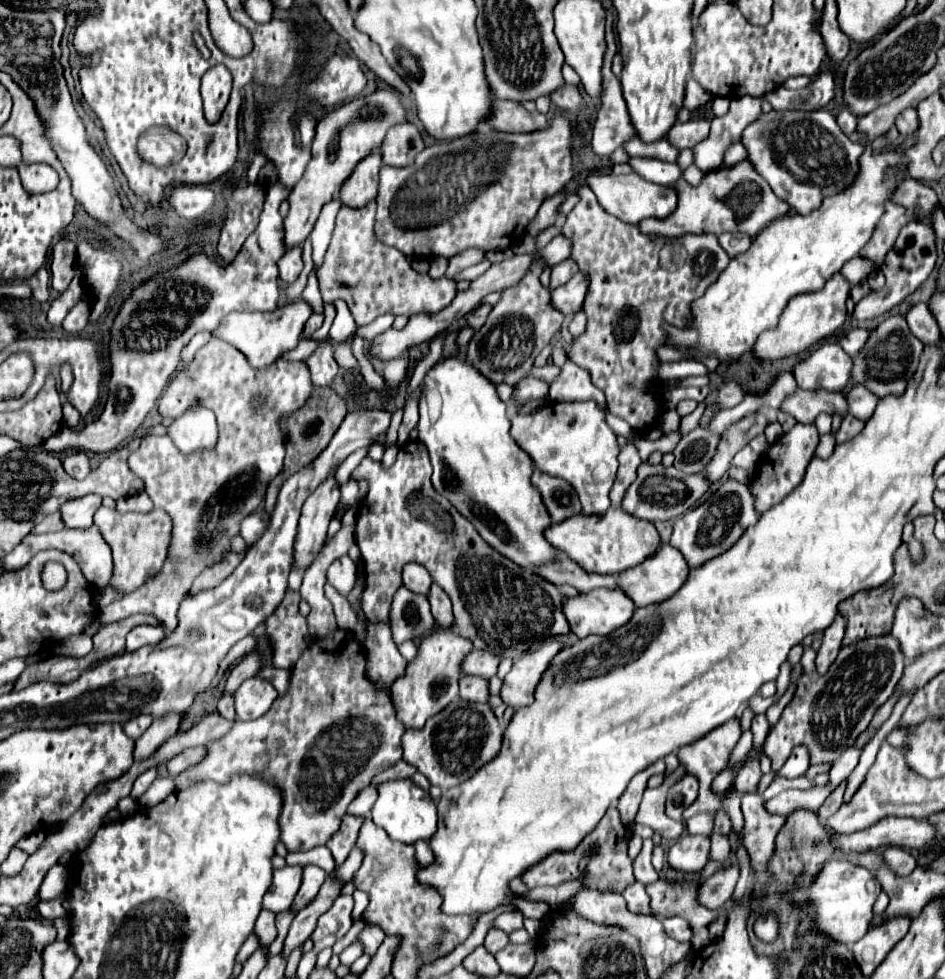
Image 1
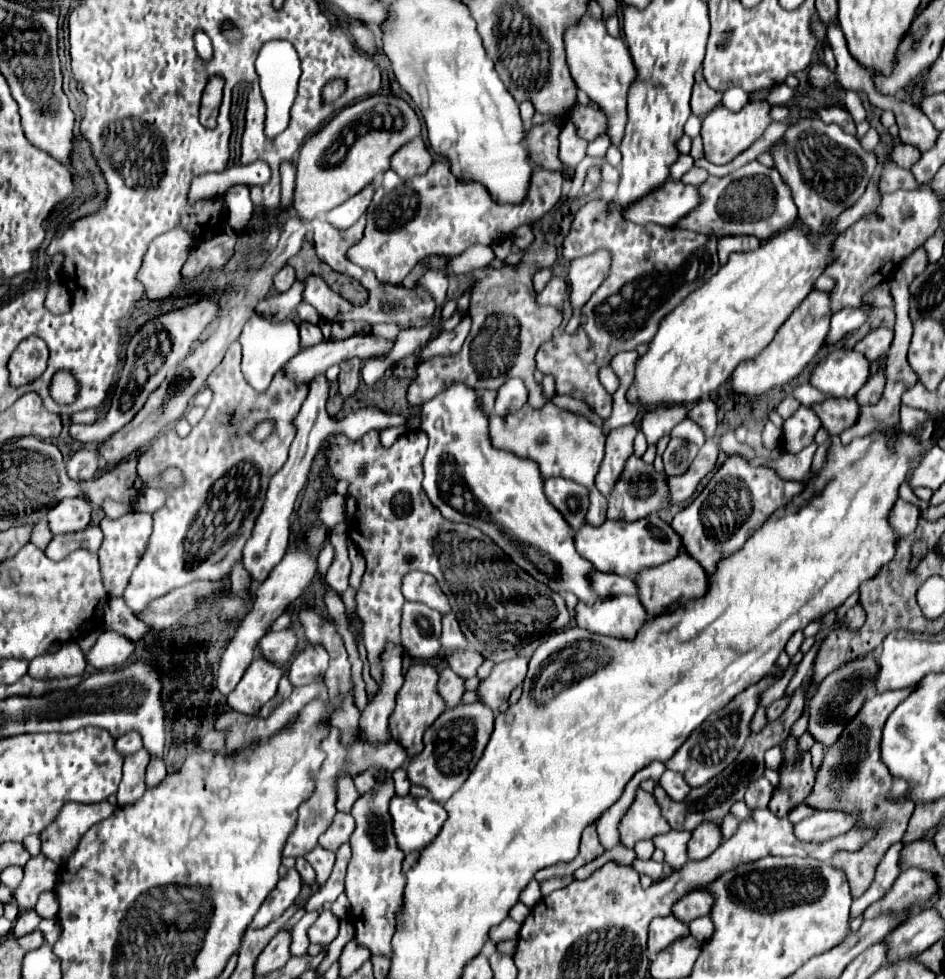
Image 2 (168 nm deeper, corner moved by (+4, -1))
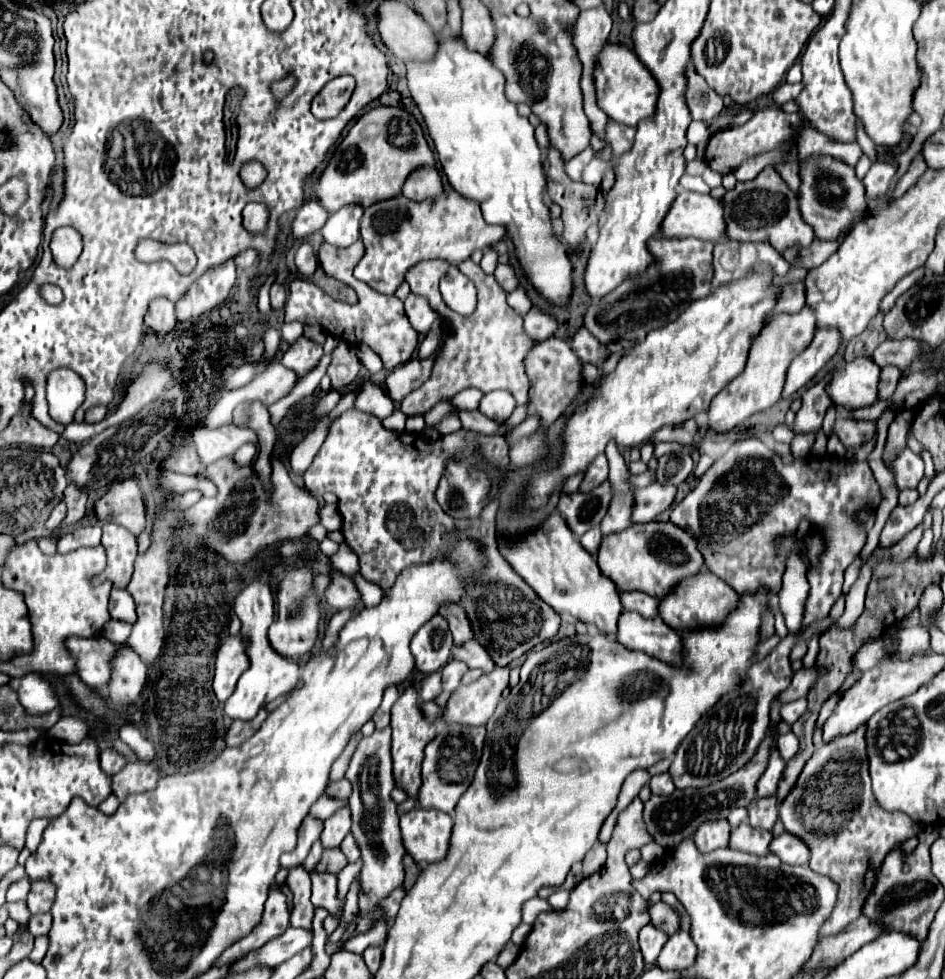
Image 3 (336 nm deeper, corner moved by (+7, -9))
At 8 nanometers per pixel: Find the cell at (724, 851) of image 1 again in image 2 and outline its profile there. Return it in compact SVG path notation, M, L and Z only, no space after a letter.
M730 814L724 817L723 824L721 826L723 835L722 841L727 840L734 834L734 832L737 830L738 824L739 822Z

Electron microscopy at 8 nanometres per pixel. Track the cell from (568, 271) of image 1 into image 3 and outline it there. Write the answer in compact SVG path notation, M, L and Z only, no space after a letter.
M533 306L525 314L523 320L525 320L525 324L523 324L525 332L535 340L545 340L549 336L553 336L555 330L557 330L557 320L551 314L547 314L541 308L537 308L537 306Z

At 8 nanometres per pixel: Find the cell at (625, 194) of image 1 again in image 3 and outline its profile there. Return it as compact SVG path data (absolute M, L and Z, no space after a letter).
M681 190L665 222L661 222L661 236L665 238L701 238L719 242L725 238L723 206L709 194Z

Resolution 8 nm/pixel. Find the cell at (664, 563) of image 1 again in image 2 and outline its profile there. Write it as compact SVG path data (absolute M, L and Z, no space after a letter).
M682 552L676 556L676 560L666 562L664 566L652 568L652 570L644 570L644 574L636 576L636 582L640 586L640 602L646 606L650 616L660 616L666 614L670 610L674 610L674 606L684 604L688 600L694 598L702 598L708 592L708 574L704 574L704 568L688 554Z

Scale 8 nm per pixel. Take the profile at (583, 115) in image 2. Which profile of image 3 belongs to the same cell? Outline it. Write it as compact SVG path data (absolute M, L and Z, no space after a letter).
M609 120L609 126L605 126L605 140L611 146L615 158L619 158L623 152L631 148L633 138L635 138L635 128L617 124L615 120Z

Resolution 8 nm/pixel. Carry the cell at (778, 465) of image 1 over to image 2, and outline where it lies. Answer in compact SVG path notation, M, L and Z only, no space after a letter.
M800 406L786 422L784 422L784 450L800 452L808 444L814 442L814 434L820 428L820 420L810 406Z

